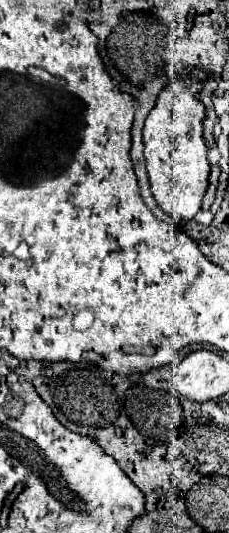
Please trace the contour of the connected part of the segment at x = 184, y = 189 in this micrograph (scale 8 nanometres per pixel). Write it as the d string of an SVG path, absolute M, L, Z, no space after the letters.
M184 79L174 81L168 85L156 102L156 107L150 111L144 123L144 159L146 159L146 169L150 177L150 191L158 205L172 217L180 219L194 219L194 215L200 211L200 203L208 185L208 175L210 175L210 163L208 163L208 149L202 139L202 121L204 121L204 105L196 99L196 93L200 93L202 83L200 81L190 81L186 83Z

